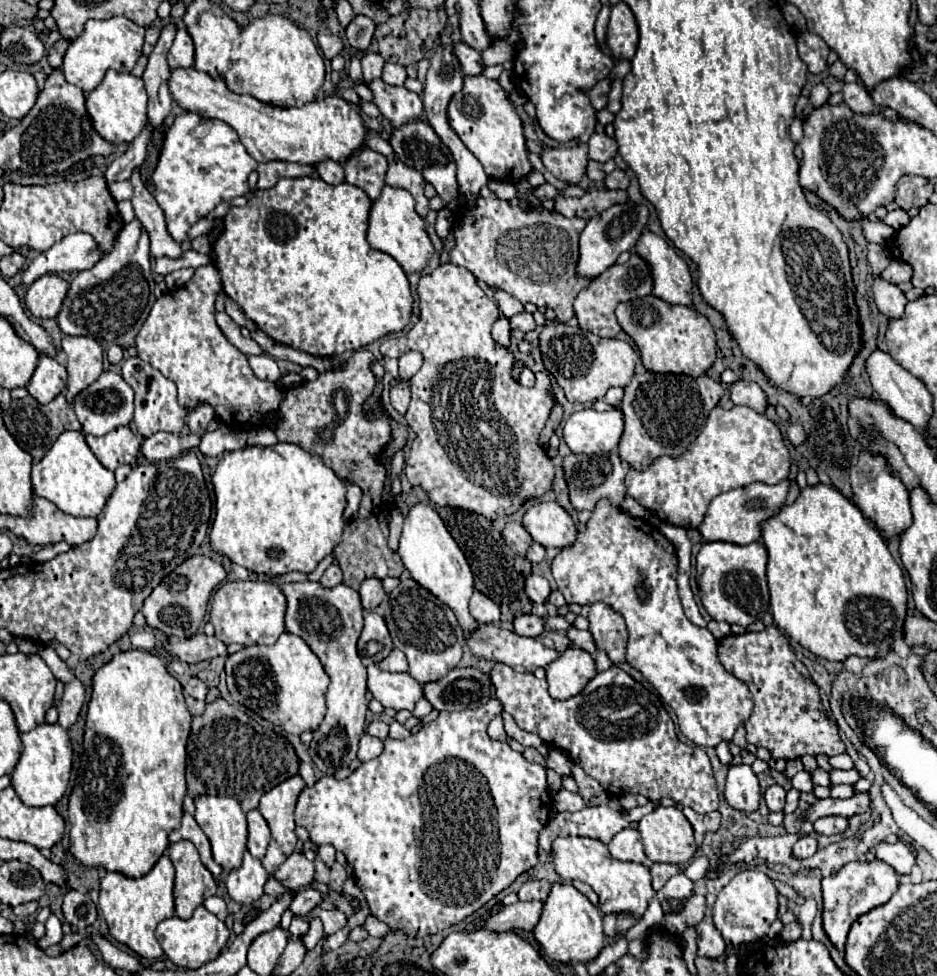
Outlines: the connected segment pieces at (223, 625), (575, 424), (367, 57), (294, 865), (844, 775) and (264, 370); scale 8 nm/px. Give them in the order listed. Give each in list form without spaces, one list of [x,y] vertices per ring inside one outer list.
[[[237,580],[223,582],[213,596],[211,604],[211,622],[215,626],[215,636],[225,642],[237,642],[243,646],[253,644],[275,644],[277,638],[285,632],[285,596],[275,584],[259,580]]]
[[[593,408],[573,412],[563,424],[565,444],[573,454],[611,452],[623,434],[621,410],[597,412]]]
[[[365,52],[361,58],[361,66],[363,66],[363,82],[365,80],[373,80],[381,76],[381,68],[383,68],[385,60],[381,54],[375,52]]]
[[[295,852],[279,866],[273,878],[279,880],[287,890],[301,890],[313,880],[313,872],[313,862],[309,862],[303,854]]]
[[[855,768],[853,770],[833,770],[829,776],[831,776],[833,786],[837,786],[837,784],[855,784],[861,778],[861,774]]]
[[[267,354],[249,356],[249,366],[251,366],[253,374],[255,374],[259,380],[277,382],[277,380],[281,378],[281,372],[279,372],[277,362],[275,362],[271,356],[267,356]]]

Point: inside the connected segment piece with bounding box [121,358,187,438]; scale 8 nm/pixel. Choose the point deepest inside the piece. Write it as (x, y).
(156, 408)

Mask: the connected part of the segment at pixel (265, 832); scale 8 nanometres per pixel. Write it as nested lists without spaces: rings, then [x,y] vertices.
[[[251,810],[247,812],[247,822],[249,822],[249,840],[247,840],[247,850],[255,856],[255,858],[263,858],[267,844],[269,844],[269,826],[265,822],[265,818],[259,814],[259,810]]]

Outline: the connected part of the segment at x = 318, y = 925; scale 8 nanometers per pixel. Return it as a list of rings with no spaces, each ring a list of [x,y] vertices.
[[[313,918],[313,920],[311,920],[311,928],[309,928],[307,936],[303,938],[303,942],[305,942],[307,950],[313,950],[313,948],[315,948],[315,944],[317,944],[317,942],[319,942],[322,938],[323,924],[319,918]]]

